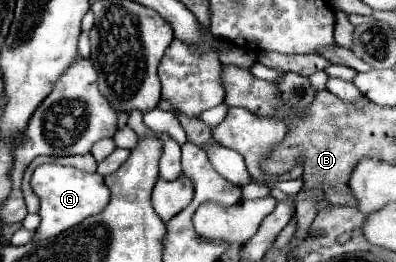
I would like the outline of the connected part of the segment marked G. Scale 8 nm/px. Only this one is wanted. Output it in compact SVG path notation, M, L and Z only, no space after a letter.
M44 163L36 167L32 175L32 189L40 197L40 217L42 217L42 223L36 229L32 241L42 241L60 235L62 231L82 223L86 217L100 213L110 199L110 189L106 187L102 175L84 173L76 167L56 163Z

